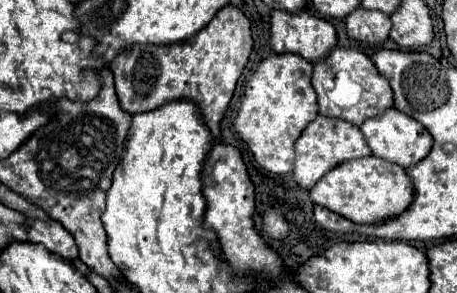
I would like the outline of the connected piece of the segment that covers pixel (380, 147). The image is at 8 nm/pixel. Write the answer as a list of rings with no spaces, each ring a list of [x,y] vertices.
[[[388,109],[386,113],[382,113],[380,117],[368,119],[362,123],[360,131],[366,137],[368,147],[372,149],[372,153],[380,159],[386,159],[390,163],[396,163],[404,169],[416,165],[418,161],[422,161],[430,149],[432,149],[432,137],[430,133],[424,129],[424,125],[420,125],[418,121],[414,121],[412,117],[406,117],[404,113],[398,113],[398,109]]]

